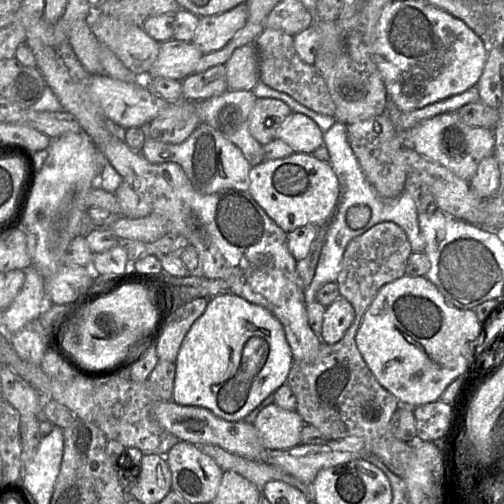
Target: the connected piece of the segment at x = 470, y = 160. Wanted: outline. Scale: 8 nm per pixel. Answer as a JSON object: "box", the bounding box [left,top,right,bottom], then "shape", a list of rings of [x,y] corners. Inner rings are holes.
{"box":[404,112,495,182],"shape":[[[446,112],[429,118],[404,135],[404,144],[423,157],[445,167],[458,178],[470,182],[479,163],[494,153],[495,138],[491,129],[466,125],[456,112]]]}

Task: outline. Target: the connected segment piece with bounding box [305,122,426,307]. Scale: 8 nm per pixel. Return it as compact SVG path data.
M335 122L325 133L324 145L328 149L329 162L339 181L339 205L334 215L328 220L326 239L319 261L309 287L305 289L306 307L316 302L316 293L322 286L337 281L344 252L349 243L373 226L382 222L393 222L404 231L412 252L424 253L426 246L419 227L418 209L415 199L406 191L403 191L399 196L394 198L382 198L379 196L374 187L365 178L361 166L349 144L347 125Z

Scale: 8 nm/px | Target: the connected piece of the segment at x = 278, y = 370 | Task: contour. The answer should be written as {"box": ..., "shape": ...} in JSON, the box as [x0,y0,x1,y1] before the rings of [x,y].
{"box":[172,292,293,421],"shape":[[[231,292],[221,293],[209,299],[205,311],[183,339],[175,361],[172,401],[206,408],[226,421],[240,421],[286,383],[293,361],[283,326],[269,310]]]}

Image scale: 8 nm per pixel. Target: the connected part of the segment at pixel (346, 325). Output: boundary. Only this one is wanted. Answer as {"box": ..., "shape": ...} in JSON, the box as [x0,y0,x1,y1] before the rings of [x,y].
{"box":[321,297,355,345],"shape":[[[343,297],[337,298],[324,313],[321,341],[329,345],[339,342],[350,328],[354,318],[355,311],[351,303]]]}

